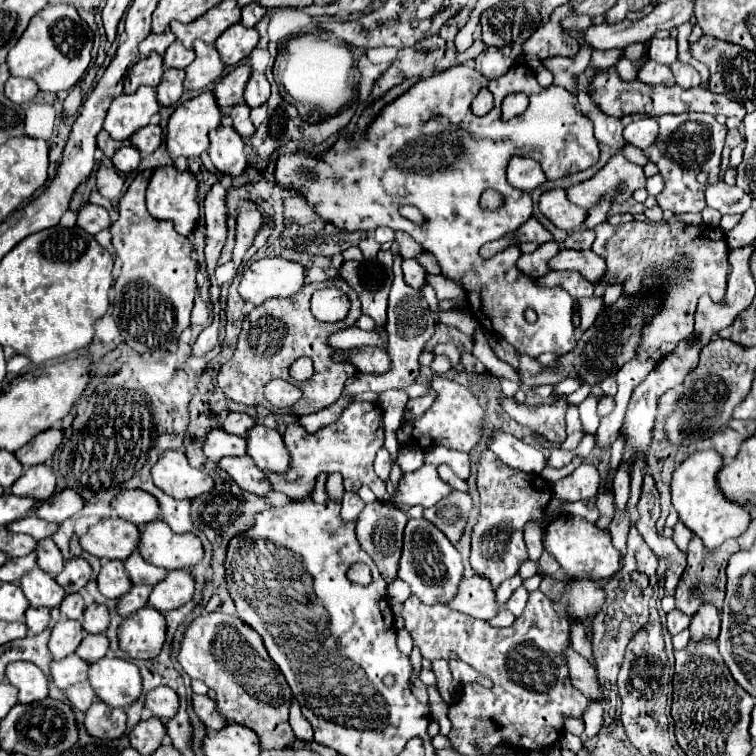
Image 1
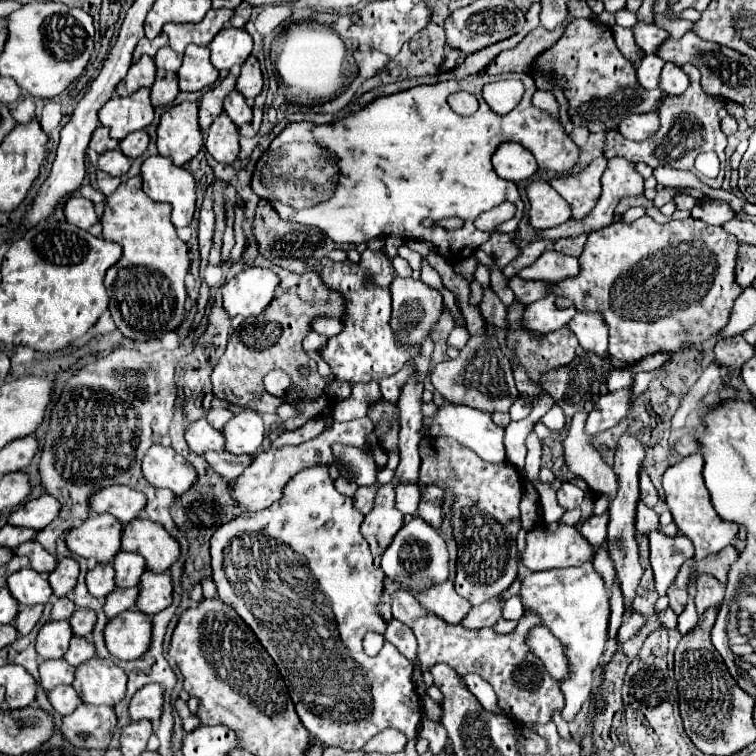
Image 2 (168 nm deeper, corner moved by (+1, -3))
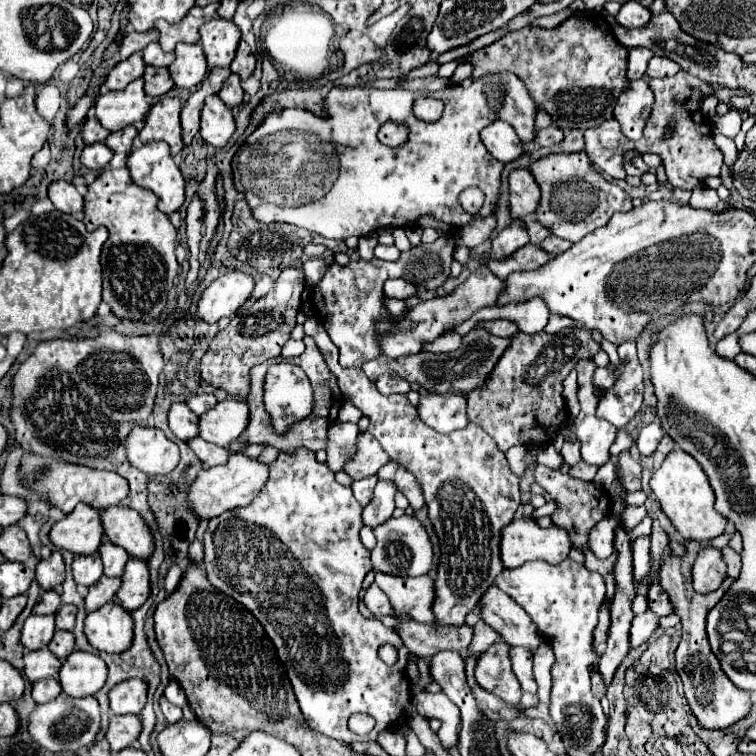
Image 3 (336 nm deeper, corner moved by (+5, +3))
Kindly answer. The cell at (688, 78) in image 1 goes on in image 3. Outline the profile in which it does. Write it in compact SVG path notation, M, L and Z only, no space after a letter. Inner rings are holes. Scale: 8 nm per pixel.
M653 57L649 61L649 67L647 67L647 77L671 77L671 75L677 75L681 71L681 67L671 61L671 59L663 59L663 57Z

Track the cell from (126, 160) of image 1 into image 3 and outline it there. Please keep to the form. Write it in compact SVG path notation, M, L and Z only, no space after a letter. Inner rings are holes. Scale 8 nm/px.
M93 143L81 151L79 159L81 159L81 165L85 165L87 169L101 171L109 165L111 157L113 157L113 151L105 143Z

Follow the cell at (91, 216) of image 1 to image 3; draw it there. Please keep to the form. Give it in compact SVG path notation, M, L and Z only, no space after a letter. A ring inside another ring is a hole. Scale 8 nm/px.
M53 181L49 185L49 199L57 211L67 211L67 213L83 211L83 197L69 181Z

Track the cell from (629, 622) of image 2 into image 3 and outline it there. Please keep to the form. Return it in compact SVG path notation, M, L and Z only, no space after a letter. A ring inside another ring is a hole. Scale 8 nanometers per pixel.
M645 611L643 615L637 615L637 617L633 619L631 631L629 631L631 647L643 645L643 643L653 635L655 629L657 629L657 617L651 615L651 611Z

